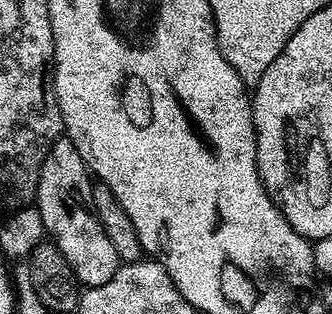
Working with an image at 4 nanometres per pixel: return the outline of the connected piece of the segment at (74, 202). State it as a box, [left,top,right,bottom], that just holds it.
[34,138,118,288]

